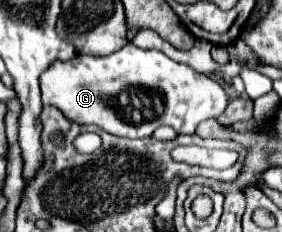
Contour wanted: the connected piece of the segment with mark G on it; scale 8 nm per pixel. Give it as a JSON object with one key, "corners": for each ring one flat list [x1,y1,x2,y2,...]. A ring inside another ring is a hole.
{"corners":[[127,44,109,56,77,56,65,62,51,62,41,74,41,92,43,106,59,108,67,120,75,124,95,124,109,134,125,138,151,136,159,126,171,126,177,130,177,134,193,134,199,122,217,118,229,104,225,86,215,78,201,74,187,64,175,62,159,50,143,50,133,44]]}

